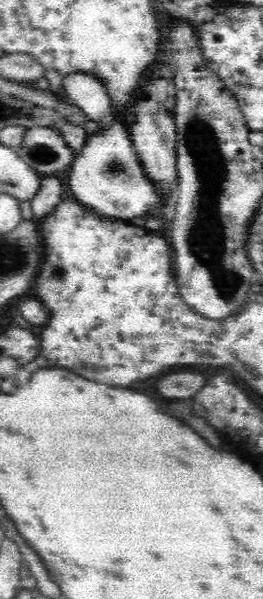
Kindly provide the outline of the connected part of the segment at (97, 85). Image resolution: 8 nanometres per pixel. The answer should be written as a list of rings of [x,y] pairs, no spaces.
[[[73,71],[63,76],[62,80],[65,96],[79,105],[90,118],[105,120],[111,114],[113,99],[103,75]]]

